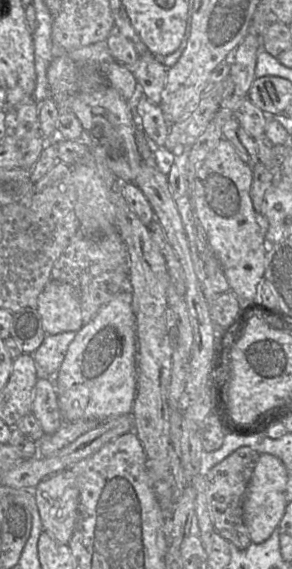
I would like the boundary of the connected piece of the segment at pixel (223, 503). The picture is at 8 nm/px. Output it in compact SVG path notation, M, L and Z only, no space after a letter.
M241 447L206 473L207 500L213 527L223 538L242 550L253 543L243 520L243 501L260 455L250 447Z

